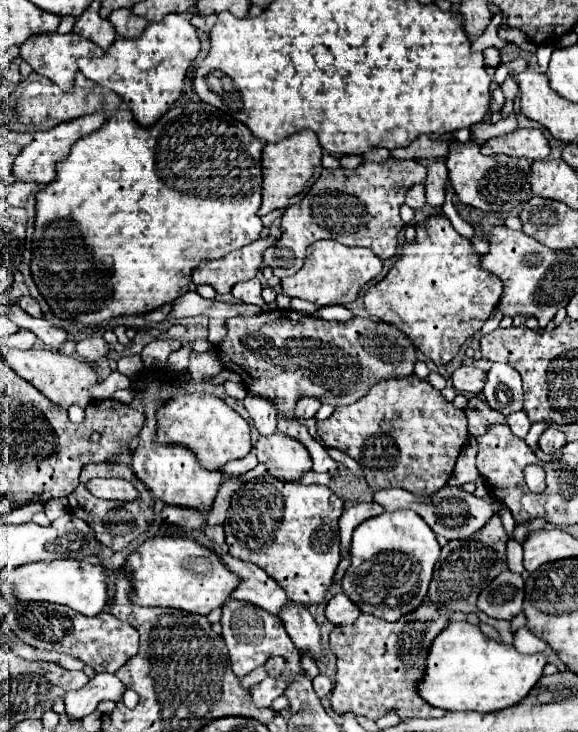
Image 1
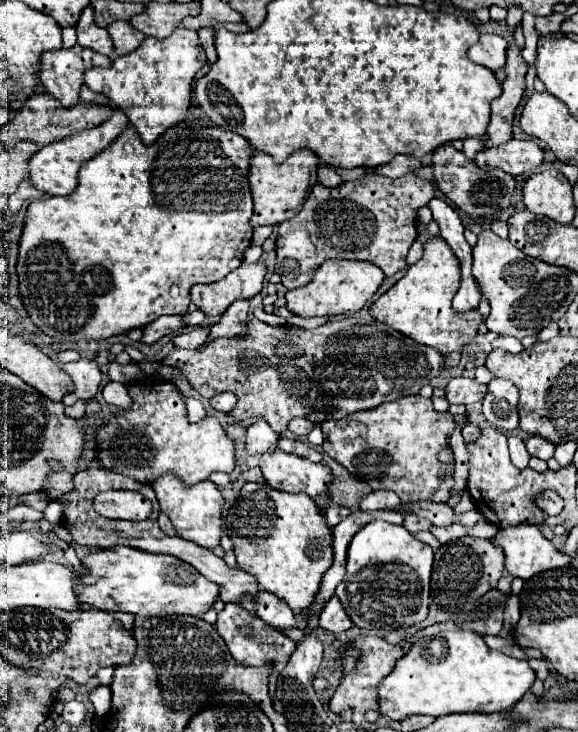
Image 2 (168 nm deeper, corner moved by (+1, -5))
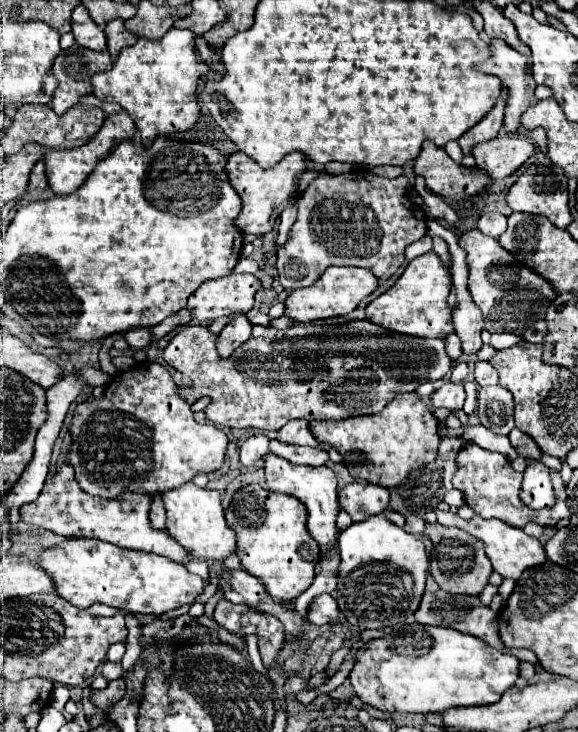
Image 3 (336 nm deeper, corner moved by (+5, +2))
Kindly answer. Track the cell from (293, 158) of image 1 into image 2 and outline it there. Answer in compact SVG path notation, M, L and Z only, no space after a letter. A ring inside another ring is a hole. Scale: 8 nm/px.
M308 149L294 151L282 165L276 165L270 155L254 151L250 159L250 173L248 173L250 193L254 201L254 213L250 225L252 227L278 225L294 217L300 211L304 199L308 197L312 185L316 183L316 169L318 169L318 157Z

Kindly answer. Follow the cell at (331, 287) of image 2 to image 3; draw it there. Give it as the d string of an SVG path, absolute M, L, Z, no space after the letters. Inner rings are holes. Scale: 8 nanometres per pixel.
M330 266L326 272L308 288L292 290L286 298L286 316L296 322L312 322L312 320L324 320L332 316L350 314L368 294L374 292L378 286L378 278L370 274L366 268L354 268L354 266Z

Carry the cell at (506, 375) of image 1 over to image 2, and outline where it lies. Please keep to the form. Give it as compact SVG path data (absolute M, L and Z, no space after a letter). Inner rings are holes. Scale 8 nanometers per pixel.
M492 379L482 403L482 413L492 427L504 433L518 429L518 389L514 383Z

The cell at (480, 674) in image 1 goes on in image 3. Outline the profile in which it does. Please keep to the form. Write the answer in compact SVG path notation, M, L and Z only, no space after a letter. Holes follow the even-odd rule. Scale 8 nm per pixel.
M412 624L410 628L400 628L392 636L378 638L370 642L368 650L356 660L350 682L358 698L382 712L442 712L454 706L482 706L494 704L516 684L520 676L520 660L504 654L486 642L474 638L472 634L464 634L452 628L434 628L424 624Z

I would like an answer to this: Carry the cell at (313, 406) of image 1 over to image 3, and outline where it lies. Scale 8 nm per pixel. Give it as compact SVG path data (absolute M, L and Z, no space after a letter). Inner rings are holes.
M288 420L288 422L278 430L278 440L290 442L290 444L300 444L300 446L320 448L325 451L326 448L330 448L328 444L320 446L320 443L316 442L316 438L310 434L310 428L308 428L306 420Z

